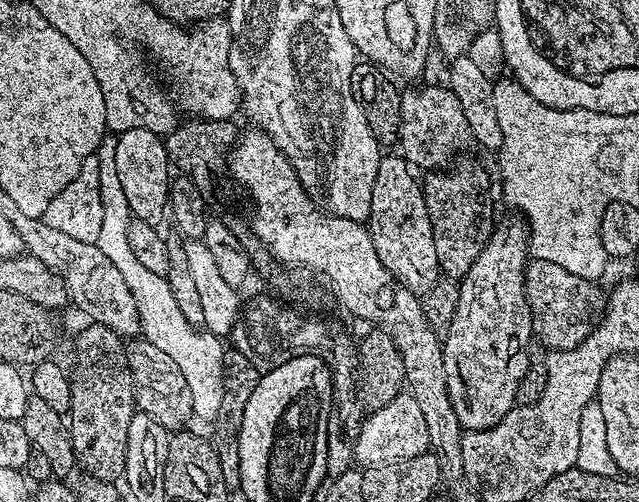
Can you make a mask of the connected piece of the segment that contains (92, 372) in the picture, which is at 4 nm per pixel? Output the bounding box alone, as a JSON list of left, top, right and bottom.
[70,323,137,481]

